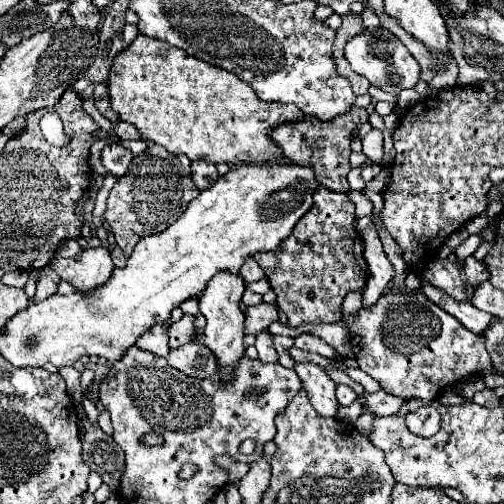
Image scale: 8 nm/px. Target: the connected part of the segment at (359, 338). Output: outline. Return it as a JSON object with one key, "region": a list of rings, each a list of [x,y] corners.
{"region":[[[420,291],[386,293],[378,299],[376,305],[360,309],[358,321],[350,325],[350,337],[360,369],[374,377],[386,393],[404,399],[434,399],[444,387],[454,385],[460,379],[466,379],[478,371],[492,371],[492,361],[484,347],[484,337],[468,331],[462,323],[458,323],[452,315],[426,299]]]}

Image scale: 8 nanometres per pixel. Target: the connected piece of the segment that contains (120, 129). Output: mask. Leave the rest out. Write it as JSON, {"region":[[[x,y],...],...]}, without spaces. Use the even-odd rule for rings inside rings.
{"region":[[[116,121],[112,123],[112,133],[118,137],[118,139],[140,139],[136,127],[132,127],[130,123],[124,123],[124,121]]]}

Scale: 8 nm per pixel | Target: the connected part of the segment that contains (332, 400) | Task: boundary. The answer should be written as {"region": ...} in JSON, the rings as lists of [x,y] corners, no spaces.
{"region":[[[296,361],[294,371],[302,379],[302,387],[306,389],[308,399],[316,407],[316,411],[324,417],[334,417],[338,409],[336,391],[334,391],[336,383],[330,379],[326,369],[320,365],[312,365],[310,361],[306,363]]]}

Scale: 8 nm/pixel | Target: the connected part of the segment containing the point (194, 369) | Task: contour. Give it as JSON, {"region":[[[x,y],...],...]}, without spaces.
{"region":[[[190,341],[186,345],[180,345],[168,353],[168,363],[182,373],[198,379],[208,379],[218,373],[218,359],[214,353],[204,347],[204,343]]]}

